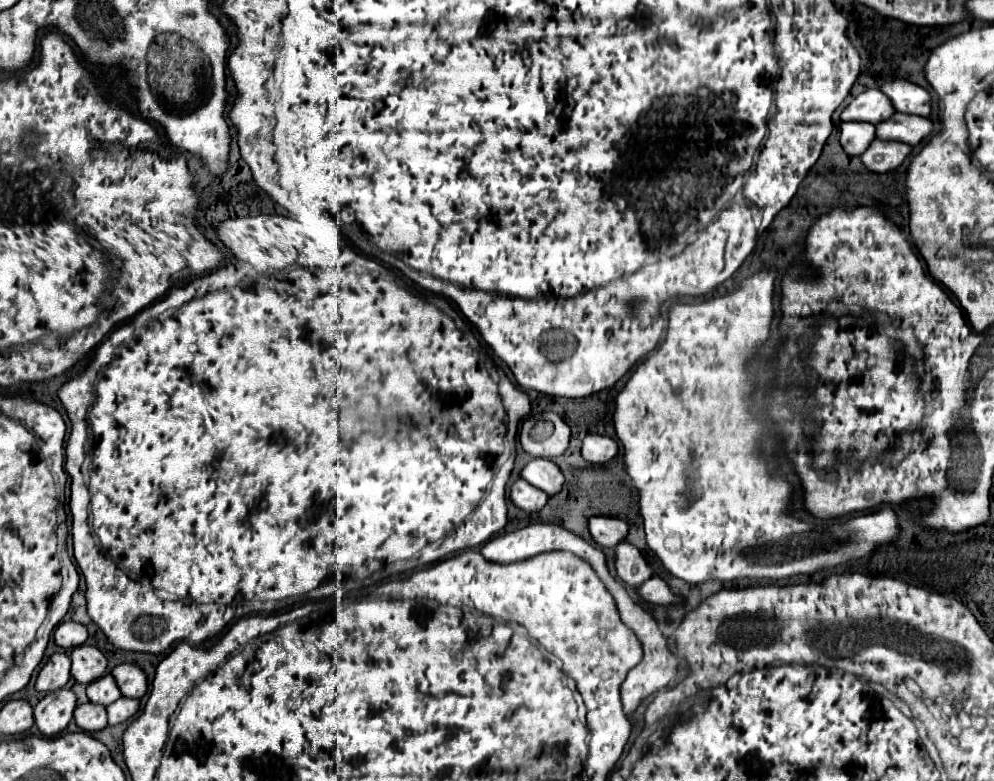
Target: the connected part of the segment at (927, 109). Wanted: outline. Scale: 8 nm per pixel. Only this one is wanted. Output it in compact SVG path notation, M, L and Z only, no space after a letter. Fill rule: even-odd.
M892 80L880 88L888 98L892 100L894 108L904 114L916 114L916 116L930 116L932 112L932 98L930 94L908 80Z

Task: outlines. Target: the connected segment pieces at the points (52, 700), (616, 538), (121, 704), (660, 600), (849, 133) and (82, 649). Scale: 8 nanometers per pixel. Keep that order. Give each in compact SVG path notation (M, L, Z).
M58 690L46 694L34 708L34 720L44 736L60 734L72 720L76 708L76 696L70 690Z
M594 516L588 522L592 538L602 546L602 548L614 548L620 544L626 534L628 534L628 524L618 518L606 518L606 516Z
M122 696L122 698L118 698L114 704L108 706L108 722L110 722L112 726L122 724L122 722L130 720L130 718L138 712L138 708L140 708L138 700L132 700L132 698L124 698L124 696Z
M652 576L648 580L648 584L638 588L638 592L650 604L660 604L660 606L678 606L678 604L682 604L682 598L676 596L668 588L668 584L662 578L658 578L658 576Z
M844 122L840 144L850 156L860 156L868 150L872 140L876 138L876 126L864 122Z
M78 646L78 648L74 648L72 654L70 654L70 660L72 660L70 676L78 684L90 684L90 682L98 680L106 670L106 658L94 646Z

